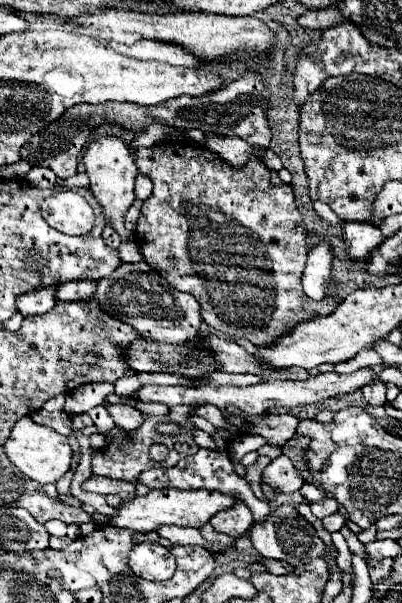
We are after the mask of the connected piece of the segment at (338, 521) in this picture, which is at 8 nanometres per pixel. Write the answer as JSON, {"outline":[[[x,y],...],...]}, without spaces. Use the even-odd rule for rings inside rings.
{"outline":[[[341,512],[331,514],[331,516],[323,518],[323,526],[325,526],[329,532],[337,532],[337,530],[341,530],[341,528],[345,526],[345,516],[343,516]]]}

